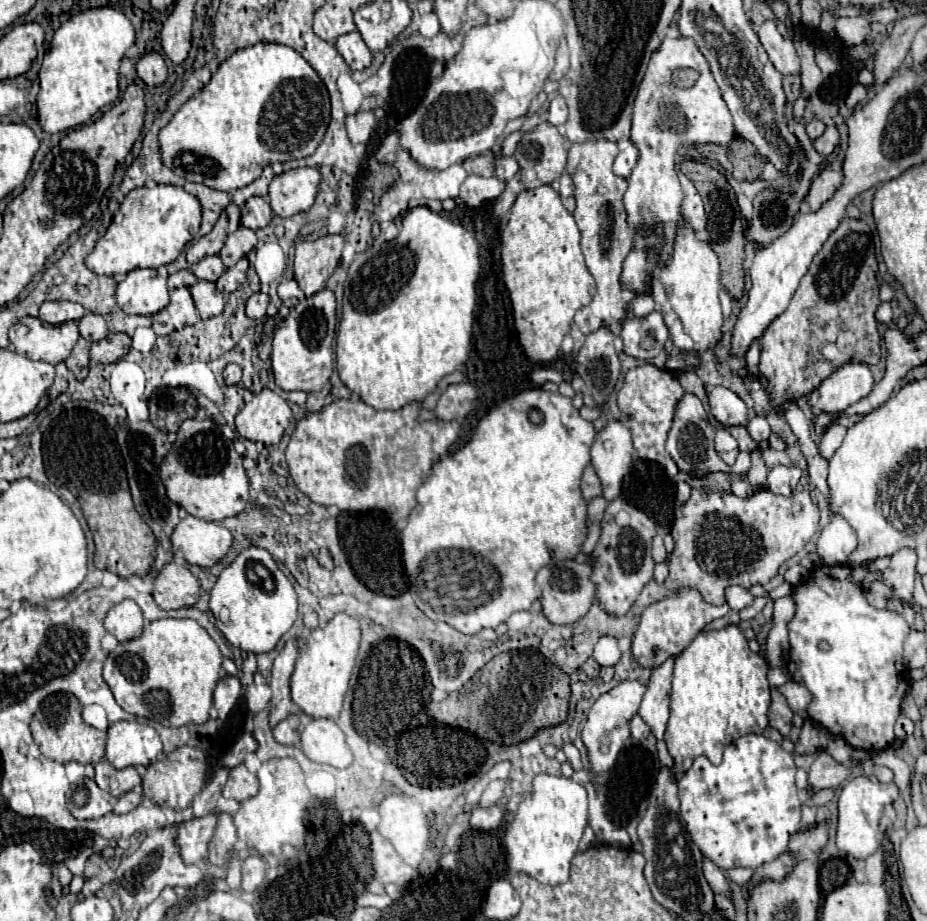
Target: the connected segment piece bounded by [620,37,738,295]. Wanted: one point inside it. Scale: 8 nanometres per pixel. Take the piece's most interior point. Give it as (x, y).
(666, 118)

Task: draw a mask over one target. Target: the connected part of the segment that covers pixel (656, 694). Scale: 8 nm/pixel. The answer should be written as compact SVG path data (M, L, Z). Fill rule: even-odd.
M670 657L660 665L658 669L652 671L652 677L648 681L648 689L642 697L642 705L638 715L644 719L644 723L650 727L652 735L656 739L662 739L666 721L668 721L668 707L670 707L670 679L672 679L672 669L674 669L674 659Z

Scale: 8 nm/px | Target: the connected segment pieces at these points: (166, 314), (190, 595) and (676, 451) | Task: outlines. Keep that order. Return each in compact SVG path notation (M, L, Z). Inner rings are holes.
M180 287L170 293L170 305L156 313L154 319L166 325L166 331L176 331L186 325L194 325L196 321L200 321L200 315L194 307L190 291L186 287Z
M168 563L154 579L154 601L164 609L192 607L200 597L200 583L188 567Z
M686 393L682 397L682 401L678 403L674 425L672 425L672 429L668 433L668 441L666 441L666 451L670 453L670 457L674 459L678 469L684 473L690 473L692 477L706 477L716 471L730 473L730 467L724 465L724 461L720 461L718 453L714 451L714 427L706 419L702 401L690 393Z

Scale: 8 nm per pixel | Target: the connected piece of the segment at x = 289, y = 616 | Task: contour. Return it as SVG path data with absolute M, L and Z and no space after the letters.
M244 549L212 587L210 611L222 623L220 631L232 647L256 655L268 653L296 621L296 591L264 549Z

